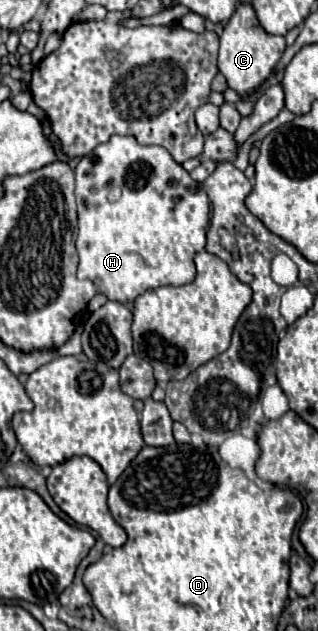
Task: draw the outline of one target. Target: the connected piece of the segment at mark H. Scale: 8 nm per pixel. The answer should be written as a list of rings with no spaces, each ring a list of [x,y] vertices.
[[[112,136],[106,144],[100,144],[90,154],[82,156],[74,172],[76,172],[76,202],[78,202],[76,250],[78,250],[78,256],[80,256],[80,266],[78,266],[78,278],[80,280],[86,280],[86,278],[92,280],[108,300],[122,302],[122,304],[134,302],[148,288],[182,286],[182,284],[188,284],[188,282],[194,280],[194,276],[196,276],[194,256],[200,250],[204,250],[204,246],[206,246],[206,230],[208,230],[208,222],[210,222],[210,200],[208,200],[202,184],[192,180],[190,174],[178,162],[174,162],[174,158],[170,156],[170,152],[166,148],[162,148],[162,146],[142,146],[142,144],[136,142],[134,136]]]

